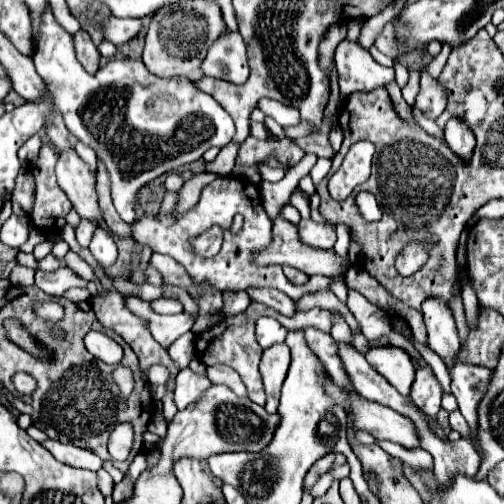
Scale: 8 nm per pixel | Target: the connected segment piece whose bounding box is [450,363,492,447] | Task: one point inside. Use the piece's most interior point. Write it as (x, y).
(469, 382)

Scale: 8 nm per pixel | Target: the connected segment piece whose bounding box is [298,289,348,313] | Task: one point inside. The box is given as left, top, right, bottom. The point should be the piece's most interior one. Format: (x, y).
(324, 298)

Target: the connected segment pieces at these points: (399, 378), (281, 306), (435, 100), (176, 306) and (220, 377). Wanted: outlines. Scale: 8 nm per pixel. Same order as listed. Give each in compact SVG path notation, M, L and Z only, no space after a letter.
M372 347L366 353L366 361L400 393L408 395L414 379L412 359L400 347Z
M248 289L248 295L252 297L252 301L264 303L264 305L276 309L278 313L282 313L286 317L292 317L298 311L296 301L292 301L288 295L284 295L276 289Z
M422 69L422 79L420 79L420 91L416 95L414 109L418 109L424 117L436 119L446 107L446 95L444 89L438 85L436 79L432 79L424 69Z
M161 297L154 300L151 305L156 313L180 313L180 311L184 311L184 305L178 299Z
M208 365L206 375L212 383L222 383L222 385L230 387L238 397L246 397L246 387L244 387L242 379L230 367L226 367L226 365Z

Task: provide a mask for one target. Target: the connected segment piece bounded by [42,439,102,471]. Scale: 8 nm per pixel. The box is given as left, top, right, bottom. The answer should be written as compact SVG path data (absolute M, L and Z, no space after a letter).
M46 439L42 443L60 463L70 465L70 467L80 467L80 469L90 469L90 471L98 471L102 469L102 459L96 457L94 453L90 453L88 449L80 449L74 447L72 443L60 443L56 439Z

